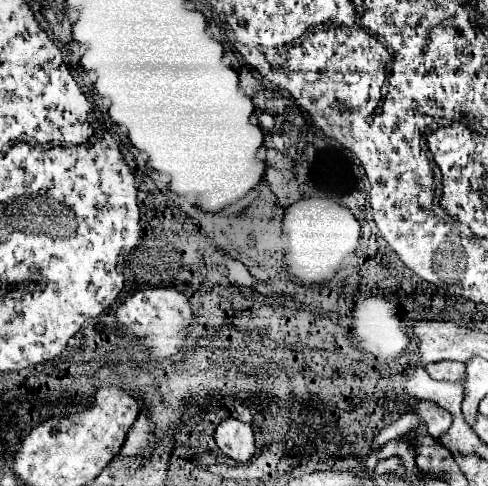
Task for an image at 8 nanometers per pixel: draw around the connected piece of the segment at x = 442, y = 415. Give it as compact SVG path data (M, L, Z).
M420 401L416 413L432 437L442 437L452 423L452 415L433 402Z

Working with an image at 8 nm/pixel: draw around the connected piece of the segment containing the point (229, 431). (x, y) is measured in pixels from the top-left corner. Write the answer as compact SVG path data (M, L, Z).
M240 419L222 421L214 431L214 441L226 457L230 457L238 463L250 461L256 453L252 425L240 421Z

